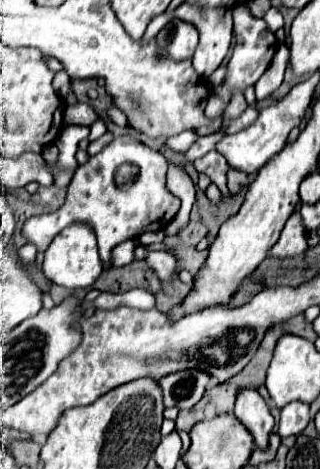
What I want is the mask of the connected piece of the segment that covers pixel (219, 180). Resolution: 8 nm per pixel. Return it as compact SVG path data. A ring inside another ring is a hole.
M216 151L206 153L202 159L194 161L194 169L198 173L204 173L210 177L210 181L220 189L222 197L228 197L230 191L226 187L226 173L228 173L228 165L224 163L224 157L216 155Z

